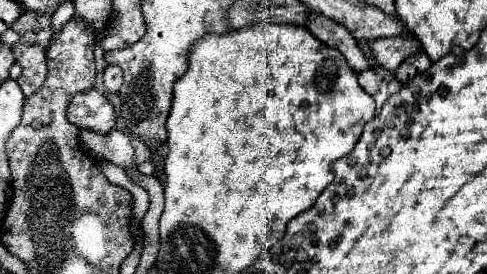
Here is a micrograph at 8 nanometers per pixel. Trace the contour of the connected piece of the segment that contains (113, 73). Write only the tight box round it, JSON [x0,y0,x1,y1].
[103,66,123,94]

